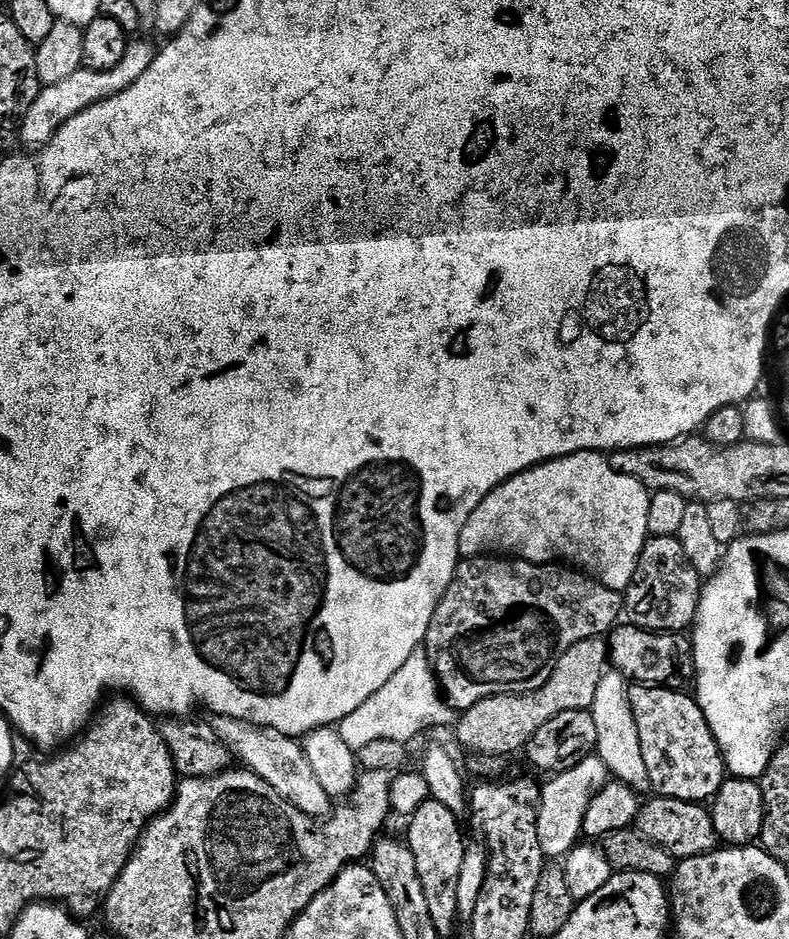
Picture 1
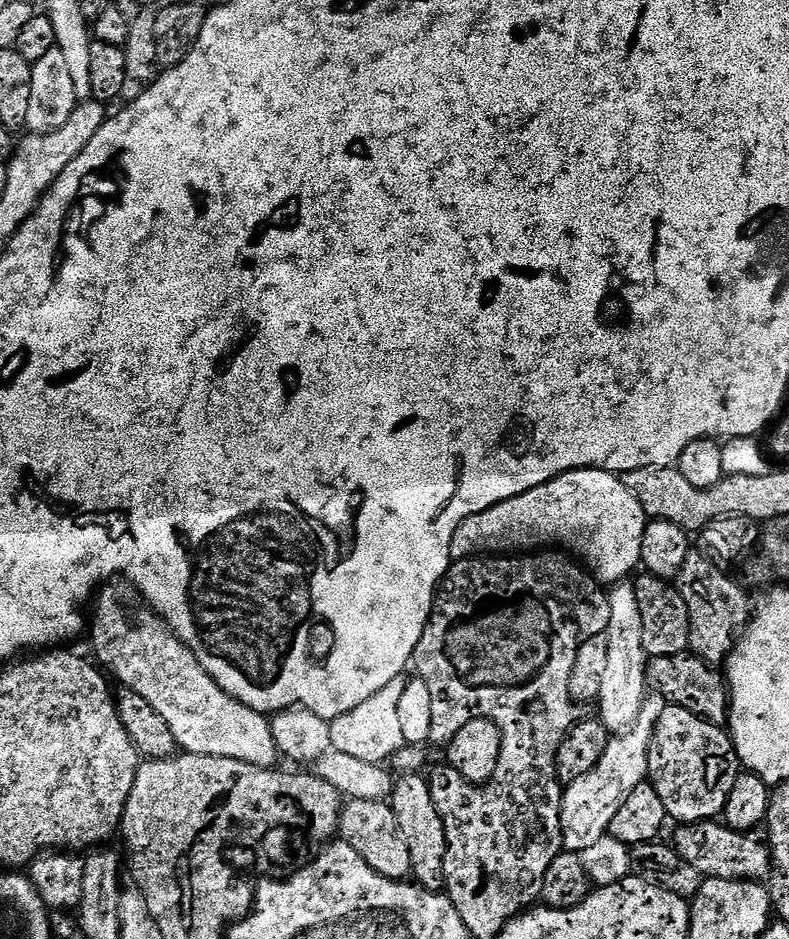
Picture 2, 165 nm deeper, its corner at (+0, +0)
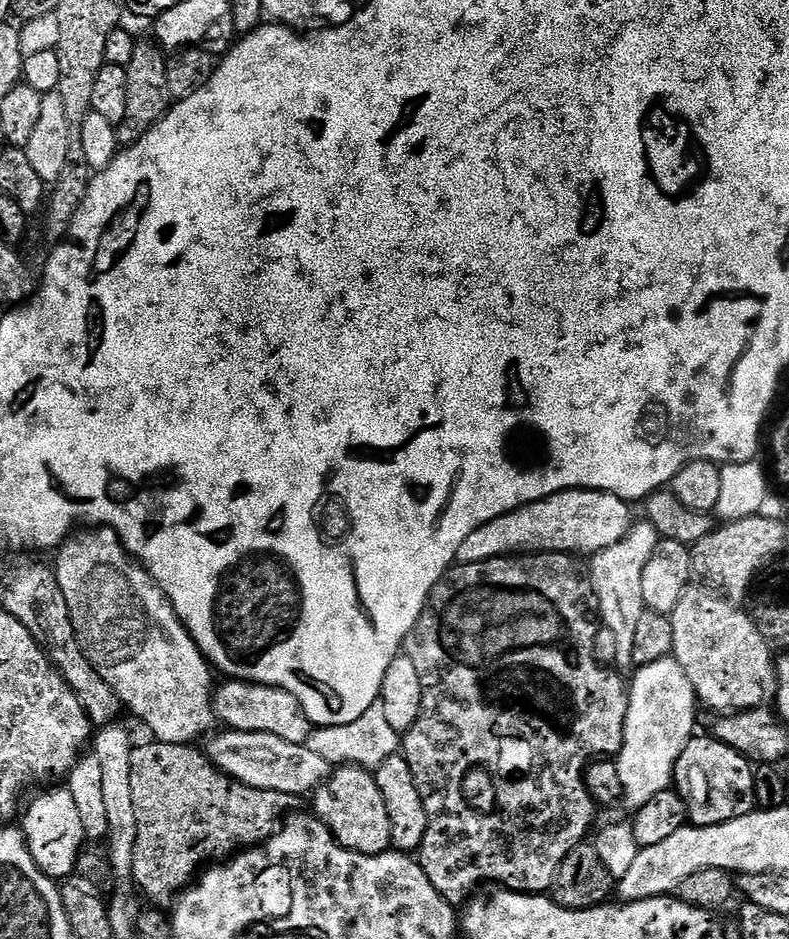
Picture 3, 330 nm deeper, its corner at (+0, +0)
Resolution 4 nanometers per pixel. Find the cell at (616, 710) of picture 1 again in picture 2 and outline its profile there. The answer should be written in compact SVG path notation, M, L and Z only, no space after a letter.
M620 582L608 592L610 622L607 634L610 640L610 658L598 705L599 715L636 716L644 708L644 691L649 691L648 661L644 651L644 612L640 608L640 594L631 583Z

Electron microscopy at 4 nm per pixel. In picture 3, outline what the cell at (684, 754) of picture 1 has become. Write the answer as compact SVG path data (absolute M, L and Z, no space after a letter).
M711 734L693 735L692 741L682 752L676 763L676 775L674 777L675 787L688 806L689 821L695 827L714 826L722 822L730 822L734 818L742 818L750 814L757 807L756 796L756 773L753 761L742 755L738 750L734 750L729 744L724 744Z

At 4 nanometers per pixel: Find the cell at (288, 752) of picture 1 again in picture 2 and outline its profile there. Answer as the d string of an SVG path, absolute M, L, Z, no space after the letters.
M108 582L99 589L98 595L95 597L94 605L96 609L93 610L92 616L90 612L90 632L92 628L92 648L96 651L95 659L113 677L117 676L121 681L119 682L123 687L134 690L138 694L142 694L142 698L146 698L146 702L150 702L150 706L154 706L154 710L158 710L160 717L164 719L169 730L174 734L177 745L185 753L194 756L221 756L222 758L234 758L241 760L247 764L260 764L261 762L272 762L272 759L277 759L278 753L276 751L276 743L274 742L274 734L272 733L272 726L269 717L263 712L256 712L250 706L246 706L242 701L235 700L230 694L226 694L226 690L222 690L222 686L218 686L218 682L212 677L210 673L205 670L198 662L198 658L191 652L189 648L184 645L183 640L176 635L175 632L169 628L168 623L164 621L164 617L159 612L153 610L151 607L146 606L145 601L142 599L140 592L136 590L131 583L128 582Z

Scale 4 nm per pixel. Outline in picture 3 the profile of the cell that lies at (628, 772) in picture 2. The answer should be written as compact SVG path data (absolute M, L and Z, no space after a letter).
M672 656L639 665L635 670L636 677L630 680L624 745L618 753L618 765L627 799L642 805L654 794L673 787L676 763L697 731L698 701L686 670Z

